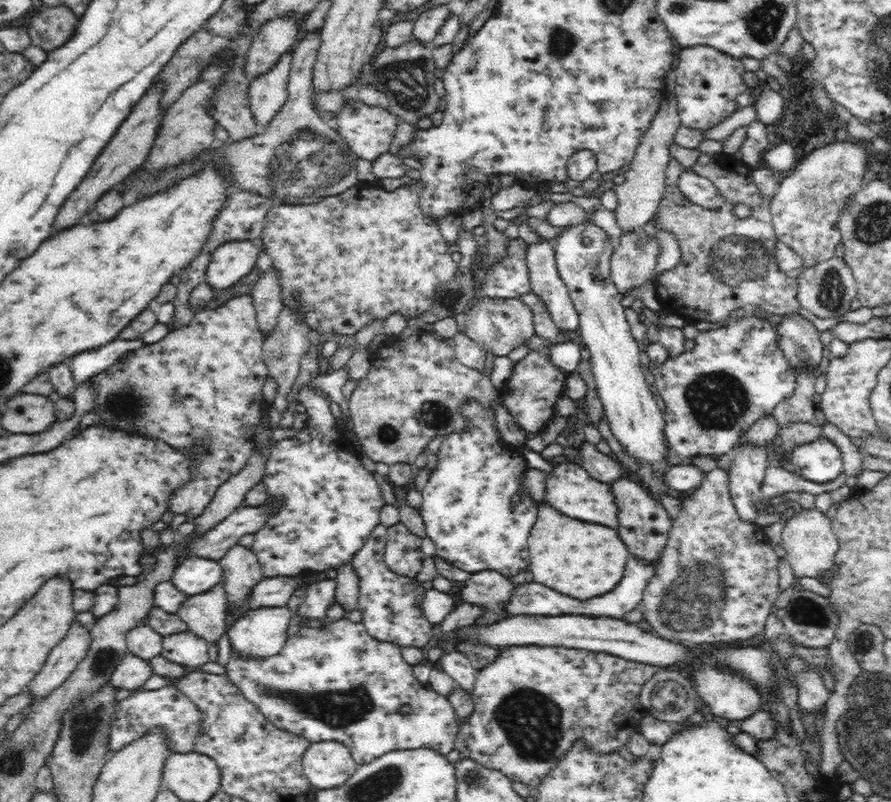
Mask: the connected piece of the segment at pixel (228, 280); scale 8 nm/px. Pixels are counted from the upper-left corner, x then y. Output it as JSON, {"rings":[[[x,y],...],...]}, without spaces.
{"rings":[[[230,241],[221,244],[212,255],[206,272],[206,282],[215,290],[224,290],[252,272],[259,248],[253,241]]]}

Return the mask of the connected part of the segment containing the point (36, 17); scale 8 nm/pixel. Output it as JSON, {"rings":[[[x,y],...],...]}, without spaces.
{"rings":[[[67,6],[42,8],[38,13],[27,16],[24,26],[29,33],[32,44],[40,46],[46,52],[64,46],[73,37],[76,30],[76,15]]]}

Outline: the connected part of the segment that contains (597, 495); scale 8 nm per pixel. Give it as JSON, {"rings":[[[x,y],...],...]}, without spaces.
{"rings":[[[561,463],[556,465],[554,471],[549,474],[546,483],[545,500],[562,514],[584,520],[584,522],[596,522],[610,528],[618,525],[619,510],[609,483],[600,482],[579,464]]]}

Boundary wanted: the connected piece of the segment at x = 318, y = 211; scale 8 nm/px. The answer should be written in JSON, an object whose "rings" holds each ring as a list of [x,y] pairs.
{"rings":[[[411,179],[407,184],[396,188],[396,190],[385,190],[381,188],[361,188],[357,184],[344,194],[329,195],[321,202],[308,205],[281,205],[275,204],[269,210],[264,220],[264,230],[259,238],[264,247],[264,253],[270,257],[271,268],[280,273],[280,296],[281,298],[292,298],[292,294],[300,294],[300,306],[308,310],[308,326],[315,330],[322,338],[332,341],[334,336],[341,338],[352,338],[357,336],[363,328],[377,320],[384,320],[394,313],[404,316],[405,320],[421,317],[434,302],[436,289],[441,284],[452,280],[457,274],[458,264],[452,259],[448,251],[449,242],[440,233],[440,227],[436,222],[430,220],[421,209],[420,203],[421,182],[419,179]]]}

